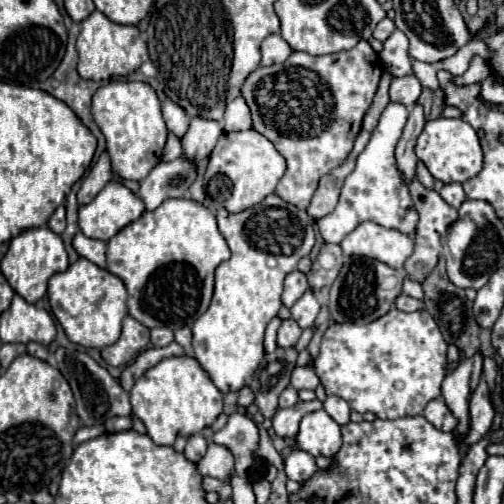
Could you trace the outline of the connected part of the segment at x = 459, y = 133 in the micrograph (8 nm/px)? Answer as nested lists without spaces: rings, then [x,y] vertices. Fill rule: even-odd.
[[[463,119],[427,121],[421,137],[417,139],[417,157],[427,165],[429,173],[443,183],[465,183],[483,169],[483,153],[475,129]]]

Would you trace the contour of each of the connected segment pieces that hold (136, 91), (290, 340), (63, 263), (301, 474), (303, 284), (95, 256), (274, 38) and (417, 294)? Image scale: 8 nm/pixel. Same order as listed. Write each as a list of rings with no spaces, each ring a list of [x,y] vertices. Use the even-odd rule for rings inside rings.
[[[111,79],[93,95],[93,117],[107,139],[113,171],[121,179],[141,181],[161,161],[163,145],[167,141],[167,127],[161,117],[161,101],[155,89],[141,81]]]
[[[285,319],[277,331],[277,345],[279,347],[293,347],[301,337],[301,327],[293,319]]]
[[[33,227],[21,231],[17,237],[11,239],[9,251],[1,259],[1,271],[15,293],[19,293],[25,301],[35,303],[47,293],[47,281],[51,275],[65,271],[69,267],[67,251],[63,239],[53,233],[49,227]]]
[[[295,449],[285,457],[285,473],[293,481],[307,481],[317,473],[315,457],[303,449]]]
[[[291,271],[291,273],[285,277],[285,291],[283,291],[283,295],[281,295],[283,305],[285,305],[285,307],[291,307],[307,289],[309,289],[309,283],[307,283],[305,273],[301,273],[301,271]]]
[[[77,233],[73,239],[73,247],[77,253],[89,261],[93,261],[99,267],[105,267],[105,241],[85,237],[83,233]]]
[[[269,35],[261,43],[261,65],[275,65],[291,55],[291,47],[281,35]]]
[[[406,276],[403,282],[402,291],[411,297],[419,300],[423,300],[424,294],[422,290],[421,283],[416,282]]]

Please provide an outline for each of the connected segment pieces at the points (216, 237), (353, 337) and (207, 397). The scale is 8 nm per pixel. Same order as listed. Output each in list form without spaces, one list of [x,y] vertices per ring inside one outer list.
[[[167,199],[155,211],[145,211],[137,221],[123,227],[115,237],[107,241],[107,271],[117,275],[127,287],[129,315],[153,329],[157,325],[169,325],[173,331],[185,325],[193,325],[201,313],[209,307],[213,295],[215,267],[229,259],[229,247],[221,237],[215,221],[215,211],[193,199]]]
[[[393,307],[387,315],[369,325],[333,323],[323,337],[321,351],[313,367],[325,387],[325,393],[345,399],[353,411],[361,415],[371,411],[379,419],[399,419],[421,415],[429,401],[441,397],[441,383],[447,375],[447,365],[447,343],[435,319],[425,309],[405,313]]]
[[[191,355],[167,357],[159,361],[135,381],[129,395],[133,415],[145,423],[147,435],[157,445],[173,445],[177,435],[189,437],[201,433],[201,429],[213,425],[223,411],[223,393],[215,387],[201,363]]]

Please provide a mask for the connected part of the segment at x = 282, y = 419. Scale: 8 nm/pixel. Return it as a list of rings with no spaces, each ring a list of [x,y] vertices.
[[[313,399],[313,401],[297,401],[293,407],[289,409],[279,409],[273,417],[273,429],[279,437],[289,437],[293,439],[299,431],[299,421],[303,419],[303,415],[321,409],[321,401]]]

